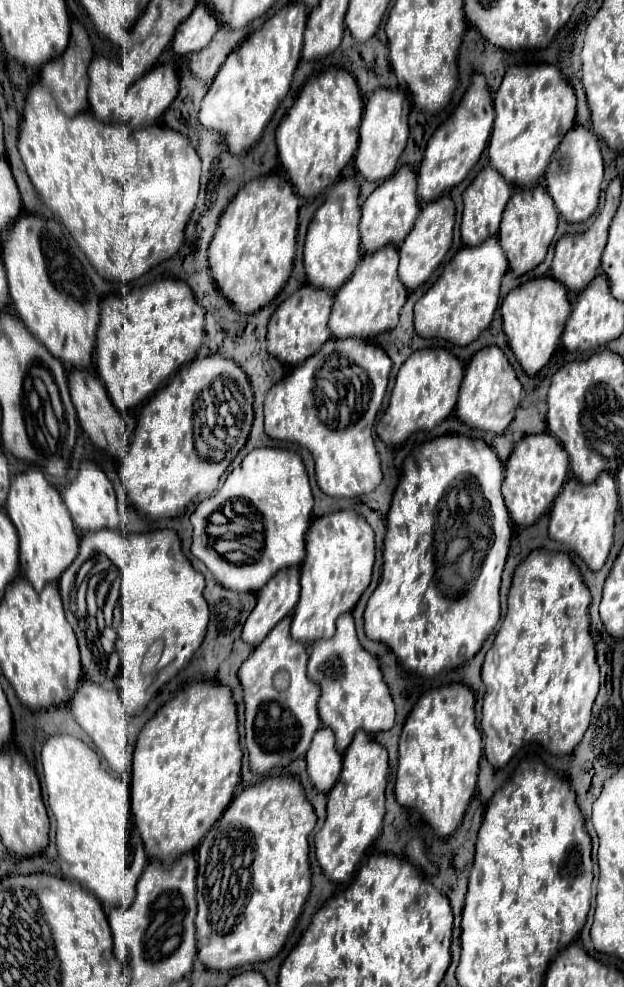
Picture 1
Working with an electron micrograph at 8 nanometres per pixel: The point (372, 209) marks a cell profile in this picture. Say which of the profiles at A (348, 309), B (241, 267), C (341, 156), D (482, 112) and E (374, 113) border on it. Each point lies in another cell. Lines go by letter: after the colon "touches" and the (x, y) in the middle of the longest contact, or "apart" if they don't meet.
A: touches (381, 248)
B: apart
C: apart
D: touches (416, 188)
E: touches (389, 176)

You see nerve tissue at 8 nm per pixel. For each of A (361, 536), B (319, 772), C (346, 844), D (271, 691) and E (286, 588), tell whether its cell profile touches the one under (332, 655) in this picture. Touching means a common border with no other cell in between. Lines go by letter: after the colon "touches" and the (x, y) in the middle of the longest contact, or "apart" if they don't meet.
A: touches (335, 629)
B: touches (334, 738)
C: touches (354, 736)
D: touches (316, 683)
E: apart

